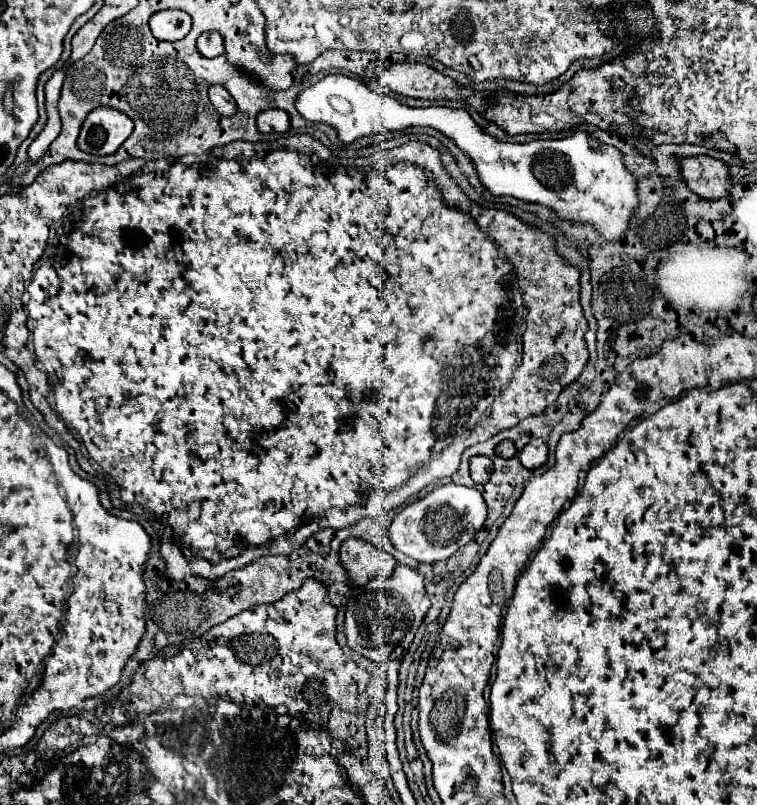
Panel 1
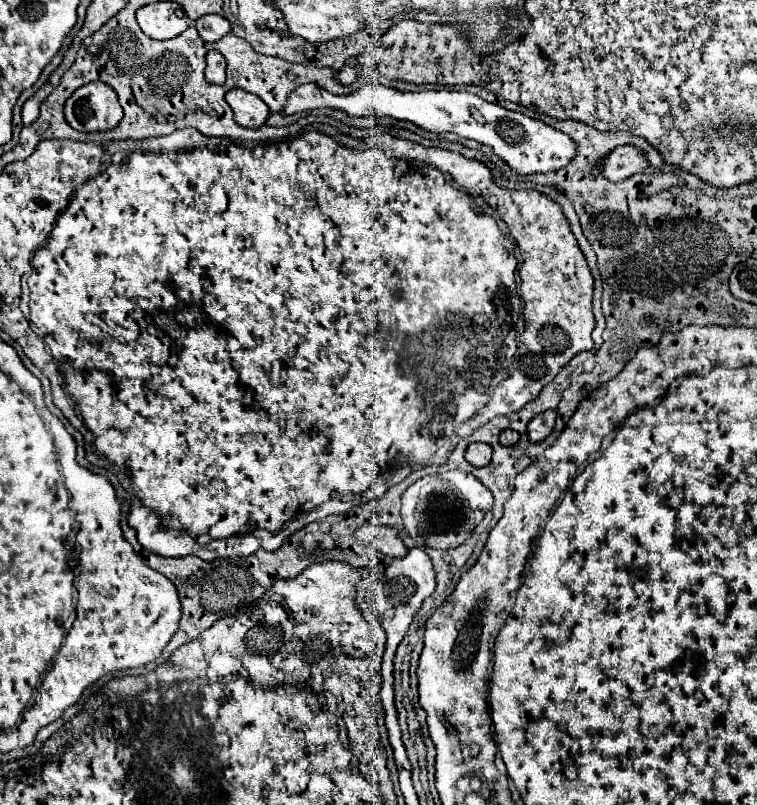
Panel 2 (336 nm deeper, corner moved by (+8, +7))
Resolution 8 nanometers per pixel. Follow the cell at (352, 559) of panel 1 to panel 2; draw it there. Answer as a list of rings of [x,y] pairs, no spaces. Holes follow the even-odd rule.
[[[383,525],[367,527],[367,541],[375,551],[379,551],[391,559],[399,559],[399,557],[407,555],[403,541],[399,539],[399,535],[393,527],[383,527]]]

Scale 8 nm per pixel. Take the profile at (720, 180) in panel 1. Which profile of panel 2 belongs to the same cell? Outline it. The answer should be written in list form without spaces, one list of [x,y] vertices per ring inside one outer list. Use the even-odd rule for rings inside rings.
[[[623,145],[613,149],[605,161],[603,161],[603,175],[609,181],[623,181],[627,177],[633,177],[635,173],[645,173],[649,169],[649,161],[643,155],[643,151],[639,151],[633,145]]]

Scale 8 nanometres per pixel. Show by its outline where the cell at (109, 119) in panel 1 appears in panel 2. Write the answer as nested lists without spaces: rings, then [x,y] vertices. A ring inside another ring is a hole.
[[[93,81],[79,87],[65,101],[65,119],[73,129],[83,133],[109,131],[123,119],[123,109],[109,85]]]

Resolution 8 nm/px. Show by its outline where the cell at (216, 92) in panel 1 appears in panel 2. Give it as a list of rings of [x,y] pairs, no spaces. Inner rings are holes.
[[[209,51],[207,53],[205,79],[213,85],[223,85],[225,83],[225,59],[219,51]]]

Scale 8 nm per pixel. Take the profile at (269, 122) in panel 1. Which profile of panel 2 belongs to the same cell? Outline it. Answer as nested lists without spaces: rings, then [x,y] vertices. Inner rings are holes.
[[[233,89],[225,95],[225,101],[235,113],[235,121],[243,127],[261,127],[269,117],[269,107],[253,93]]]

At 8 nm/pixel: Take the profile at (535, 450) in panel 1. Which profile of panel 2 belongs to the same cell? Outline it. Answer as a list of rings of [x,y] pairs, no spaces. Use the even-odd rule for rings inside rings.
[[[545,411],[543,415],[537,415],[535,419],[531,419],[531,423],[527,427],[529,441],[541,443],[547,435],[551,435],[553,425],[555,425],[555,417],[557,417],[557,411]]]

